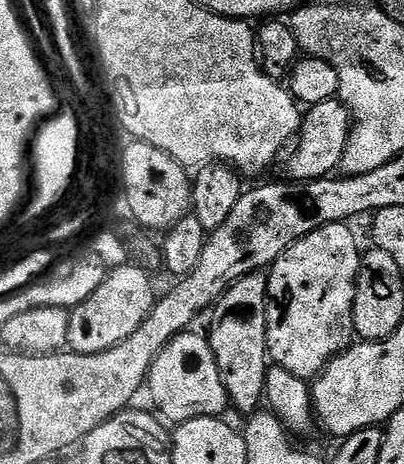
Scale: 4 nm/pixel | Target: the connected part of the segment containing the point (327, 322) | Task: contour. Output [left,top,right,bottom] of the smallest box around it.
[266,223,362,380]

